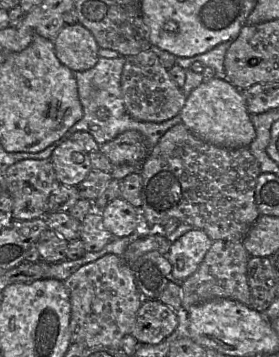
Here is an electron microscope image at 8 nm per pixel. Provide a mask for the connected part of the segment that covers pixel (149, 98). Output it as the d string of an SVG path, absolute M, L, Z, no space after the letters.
M152 49L126 57L121 76L122 97L128 114L143 122L164 122L179 115L187 95L170 77Z

